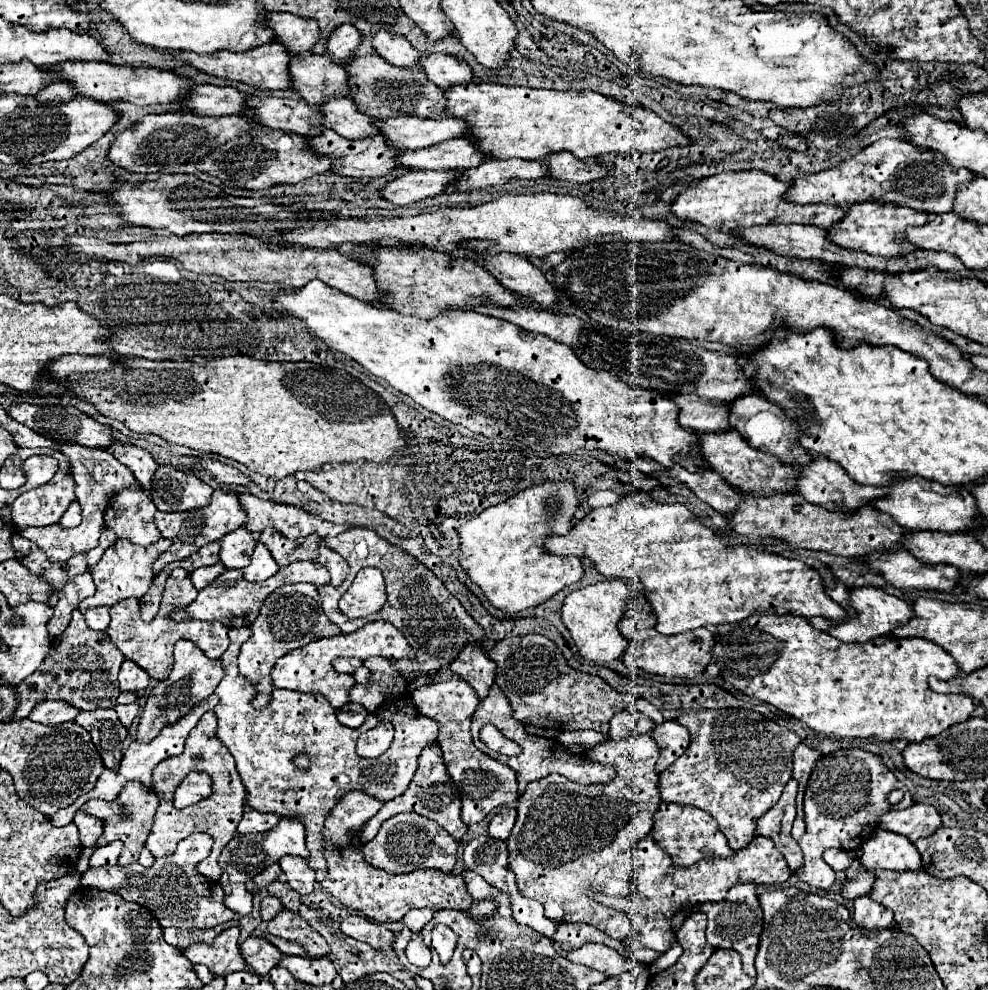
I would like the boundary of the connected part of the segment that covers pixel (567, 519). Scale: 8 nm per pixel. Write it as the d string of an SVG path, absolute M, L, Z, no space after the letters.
M543 481L519 491L459 527L459 563L497 609L517 613L535 607L583 577L579 557L551 555L545 551L545 539L549 535L567 535L575 527L573 515L579 503L581 497L571 481Z

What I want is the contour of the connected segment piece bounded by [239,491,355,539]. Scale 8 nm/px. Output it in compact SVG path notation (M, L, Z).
M249 491L239 493L241 505L247 511L247 521L245 529L253 533L261 533L265 527L277 529L283 537L295 539L295 537L305 537L311 533L317 533L319 537L329 537L329 535L339 535L355 525L337 525L331 521L325 521L313 513L307 513L299 507L293 505L281 505L273 501L263 501L255 497Z

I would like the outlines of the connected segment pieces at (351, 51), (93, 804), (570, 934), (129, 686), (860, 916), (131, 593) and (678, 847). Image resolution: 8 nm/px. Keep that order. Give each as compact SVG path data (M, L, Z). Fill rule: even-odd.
M345 23L345 25L339 25L333 31L327 49L335 59L345 61L345 59L355 55L355 51L361 45L361 41L363 41L363 35L359 33L359 29L355 29L351 23Z
M125 785L123 793L119 793L119 801L115 803L107 803L107 801L87 801L81 809L89 815L101 817L105 821L105 831L103 835L97 839L97 845L107 845L115 839L123 841L123 851L119 855L119 865L129 865L135 863L139 859L141 849L145 847L145 841L151 833L153 827L153 817L155 817L155 809L159 807L159 797L155 797L155 793L151 789L143 789L141 785ZM119 809L127 809L131 813L131 817L119 821L119 817L115 817L115 813L119 813Z
M561 923L559 925L559 933L555 935L557 941L561 941L565 947L579 947L583 943L603 943L611 949L621 949L623 943L607 937L605 933L597 931L595 927L587 925L587 923Z
M125 659L123 665L121 665L121 671L119 671L119 687L121 691L143 691L147 689L151 683L151 677L147 677L147 673L137 665L133 663L131 659Z
M869 895L857 897L853 901L855 905L855 921L857 925L863 925L865 929L883 929L883 927L895 927L893 923L893 913L891 909L879 905L877 901L873 901Z
M119 539L115 545L111 545L111 547L103 553L101 561L91 569L91 577L93 577L93 581L95 581L97 593L95 593L93 597L81 601L81 603L79 603L79 611L85 613L87 609L103 607L103 605L111 607L111 605L115 605L117 601L127 599L127 597L141 599L141 597L147 593L147 589L149 589L149 585L151 585L151 581L153 581L153 577L155 577L155 575L153 575L153 563L155 563L155 559L161 557L169 547L171 547L171 541L169 541L169 539L161 539L159 543L155 543L155 545L147 547L147 549L135 545L135 543L127 541L127 539Z
M661 803L653 819L653 837L663 845L663 849L671 855L673 863L679 867L689 867L705 857L731 857L735 853L719 831L717 821L703 809L679 803Z

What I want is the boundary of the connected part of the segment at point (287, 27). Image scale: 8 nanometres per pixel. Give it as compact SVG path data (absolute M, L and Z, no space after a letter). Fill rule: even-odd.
M269 13L271 29L275 29L277 41L287 45L295 55L309 55L319 41L319 25L315 19L299 17L293 13Z

